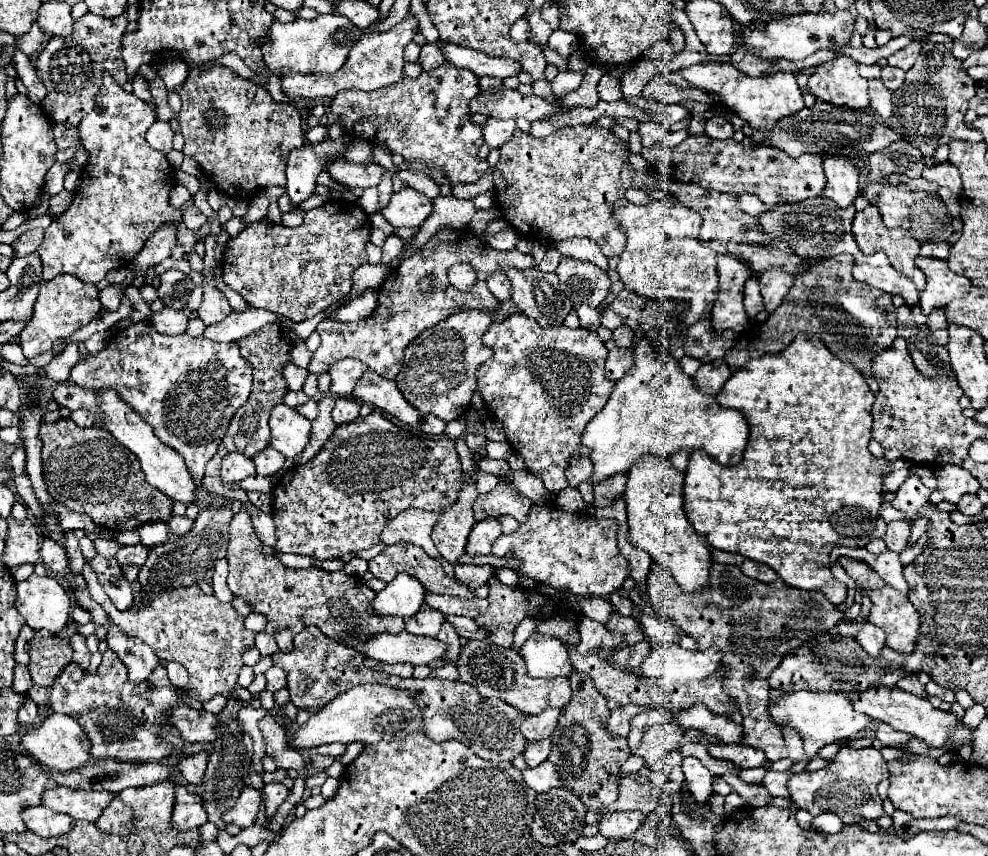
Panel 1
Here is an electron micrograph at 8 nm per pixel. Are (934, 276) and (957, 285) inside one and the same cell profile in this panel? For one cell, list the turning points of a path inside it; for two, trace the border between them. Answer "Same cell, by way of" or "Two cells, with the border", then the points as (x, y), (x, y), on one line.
Same cell, by way of (951, 290)

